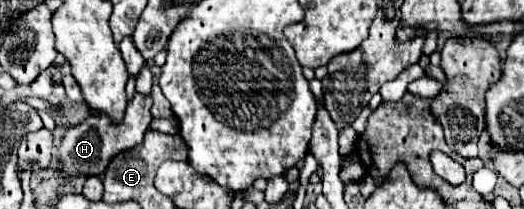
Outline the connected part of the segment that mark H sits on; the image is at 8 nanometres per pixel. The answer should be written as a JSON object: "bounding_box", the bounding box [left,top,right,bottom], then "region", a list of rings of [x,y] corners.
{"bounding_box":[55,94,153,178],"region":[[[135,94],[135,98],[127,104],[127,114],[123,118],[121,124],[111,126],[109,118],[97,118],[97,116],[89,116],[87,120],[83,120],[77,126],[71,126],[65,136],[61,138],[61,146],[57,152],[59,164],[55,166],[57,170],[61,170],[63,178],[77,178],[77,176],[103,176],[109,162],[125,150],[135,148],[137,144],[143,142],[143,136],[153,120],[151,116],[151,96],[141,96]]]}

